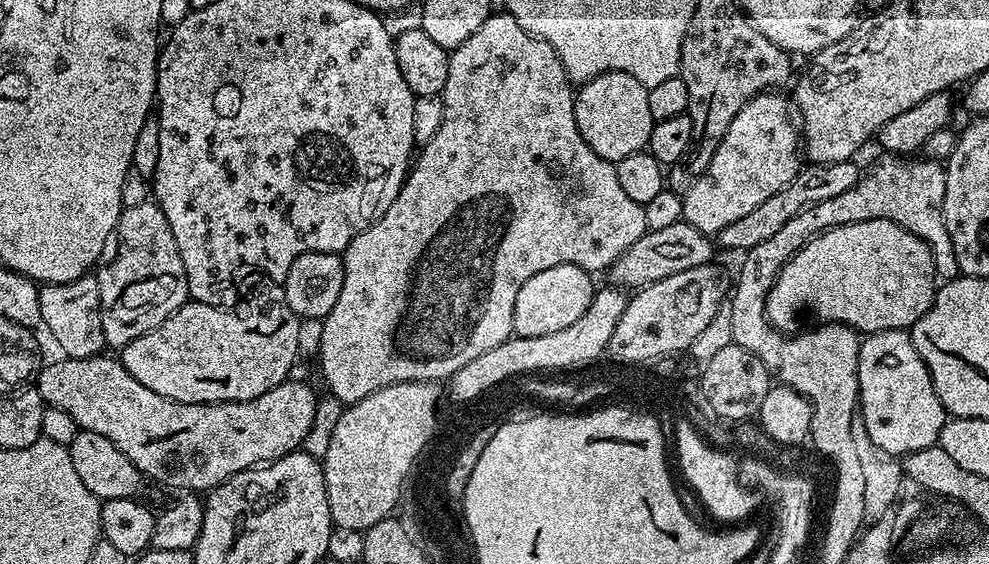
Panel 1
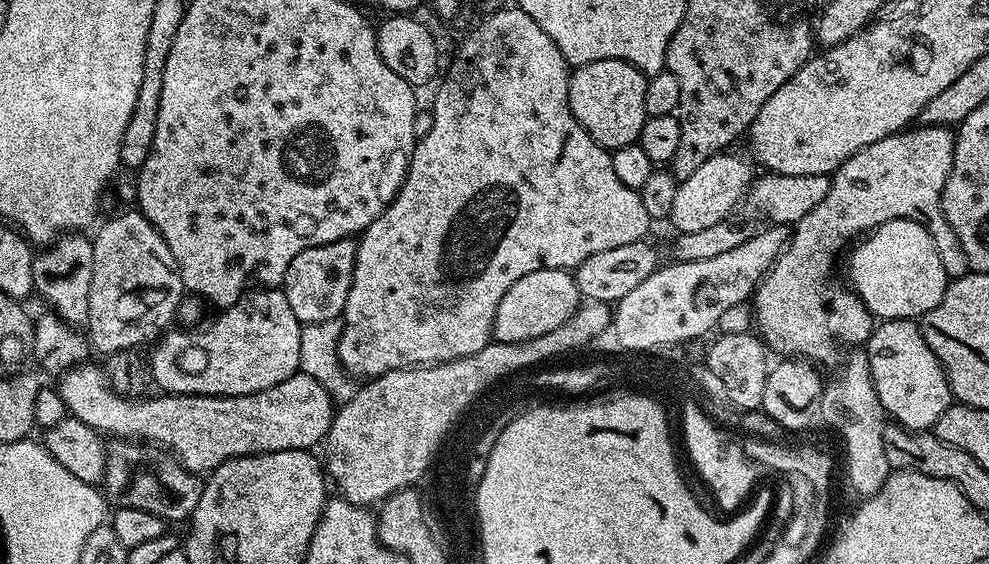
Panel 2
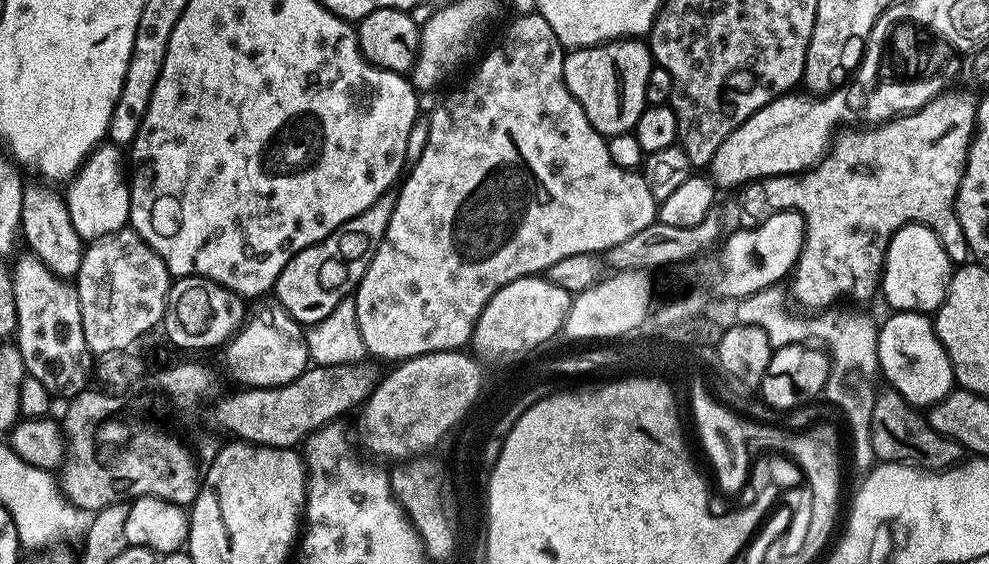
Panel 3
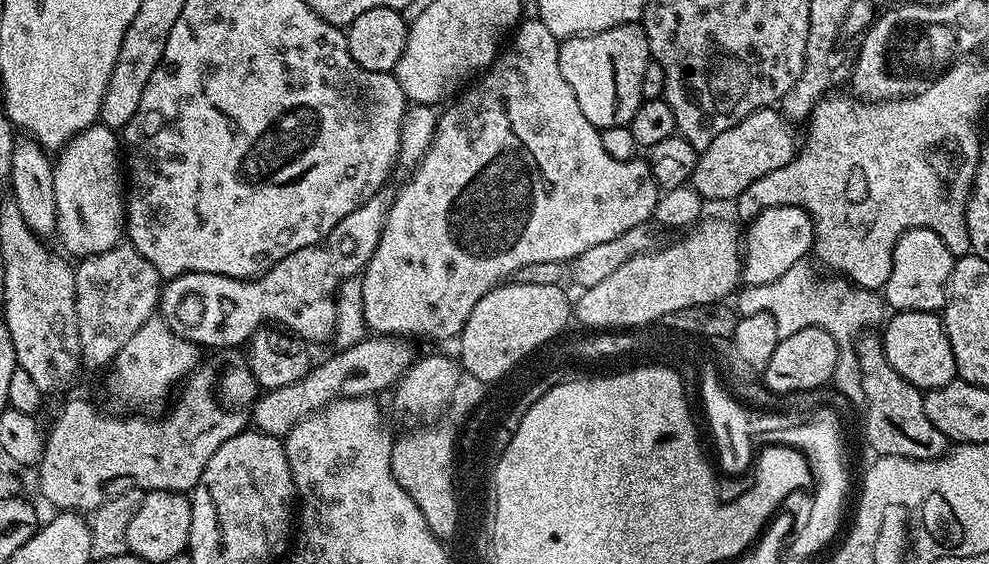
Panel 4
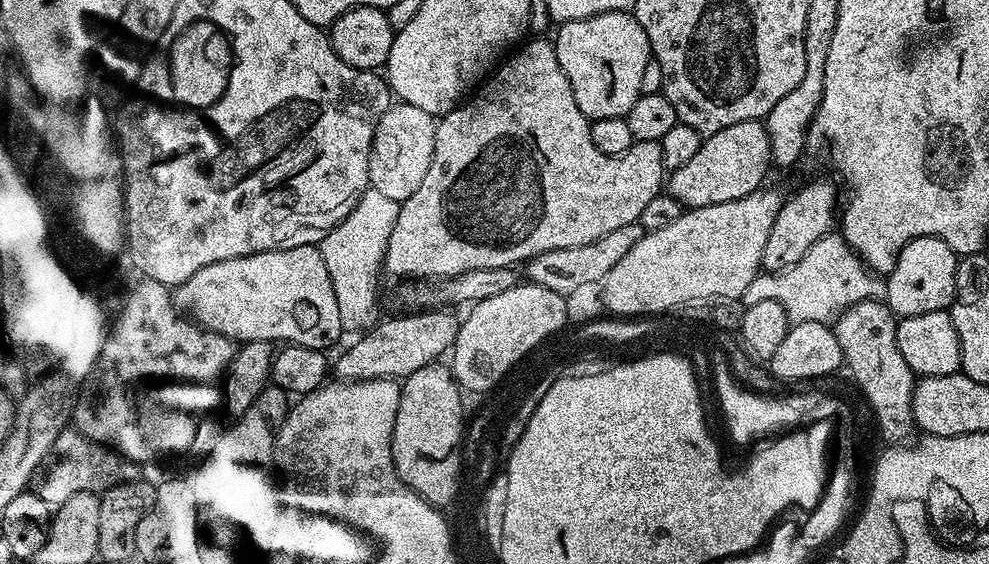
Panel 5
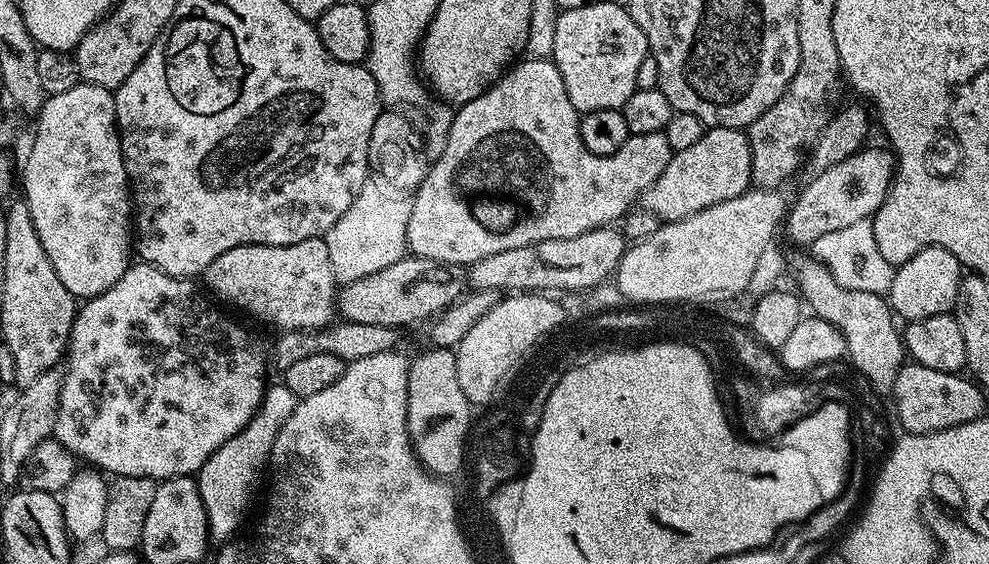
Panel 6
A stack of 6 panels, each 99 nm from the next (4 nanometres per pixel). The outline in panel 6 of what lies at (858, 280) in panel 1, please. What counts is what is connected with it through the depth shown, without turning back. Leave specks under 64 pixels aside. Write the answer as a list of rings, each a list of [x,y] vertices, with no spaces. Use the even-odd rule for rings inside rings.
[[[923,248],[914,254],[914,258],[896,268],[894,282],[886,293],[886,299],[893,313],[904,322],[930,318],[943,312],[951,313],[956,306],[961,279],[962,265],[958,258],[954,258],[954,254],[950,254],[950,250]]]

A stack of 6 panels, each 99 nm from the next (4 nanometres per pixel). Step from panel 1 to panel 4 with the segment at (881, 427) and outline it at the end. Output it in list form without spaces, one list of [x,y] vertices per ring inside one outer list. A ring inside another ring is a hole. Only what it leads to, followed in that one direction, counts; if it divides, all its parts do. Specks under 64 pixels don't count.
[[[897,311],[895,315],[882,328],[884,353],[890,366],[894,366],[906,382],[921,390],[946,386],[957,379],[954,350],[950,346],[943,319],[935,312]]]

